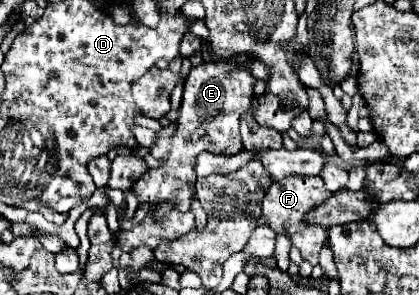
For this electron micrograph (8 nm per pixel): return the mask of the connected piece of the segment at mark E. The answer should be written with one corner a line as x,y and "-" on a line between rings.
237,55
233,61
203,61
201,65
193,67
183,89
181,99
181,115
177,119
173,141
173,151
167,161
163,161
163,167
149,169
149,175
143,175
131,189
139,203
171,203
177,211
185,213
191,207
193,195
195,195
195,159
201,151
209,153
221,153
221,155
235,155
241,147
239,137
239,115
251,107
253,97
253,83
255,79
245,67
239,67
237,63
249,63
251,59
247,55

